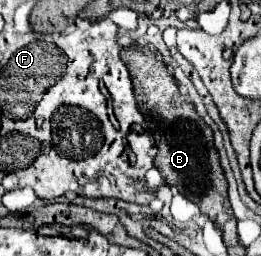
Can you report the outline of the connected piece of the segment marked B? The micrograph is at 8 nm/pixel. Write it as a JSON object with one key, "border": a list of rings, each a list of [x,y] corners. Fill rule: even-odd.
{"border":[[[126,47],[120,51],[120,59],[126,63],[130,71],[136,99],[148,97],[146,103],[140,101],[140,111],[144,115],[146,129],[152,133],[156,141],[158,155],[154,159],[154,165],[158,167],[164,181],[170,187],[178,189],[178,193],[194,201],[200,207],[200,211],[208,215],[212,221],[222,211],[230,213],[230,203],[226,199],[226,179],[218,161],[218,151],[214,149],[212,129],[202,121],[194,105],[178,93],[174,77],[148,47]]]}

